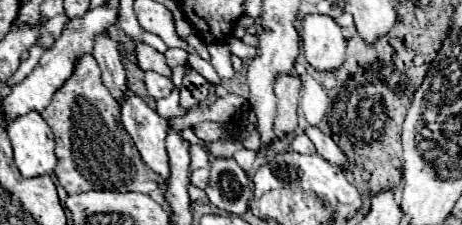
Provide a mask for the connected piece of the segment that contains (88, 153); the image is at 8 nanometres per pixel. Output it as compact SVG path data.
M83 55L77 61L77 69L65 81L65 85L61 89L57 89L49 107L45 107L45 111L41 115L55 133L55 143L57 143L55 145L55 155L57 155L55 175L69 195L83 193L83 191L137 191L137 193L151 195L153 185L155 185L155 189L159 187L159 177L143 163L137 147L133 145L133 139L129 139L129 133L123 129L123 125L119 129L121 107L109 95L107 87L103 85L101 69L99 69L97 61L93 59L93 55Z

